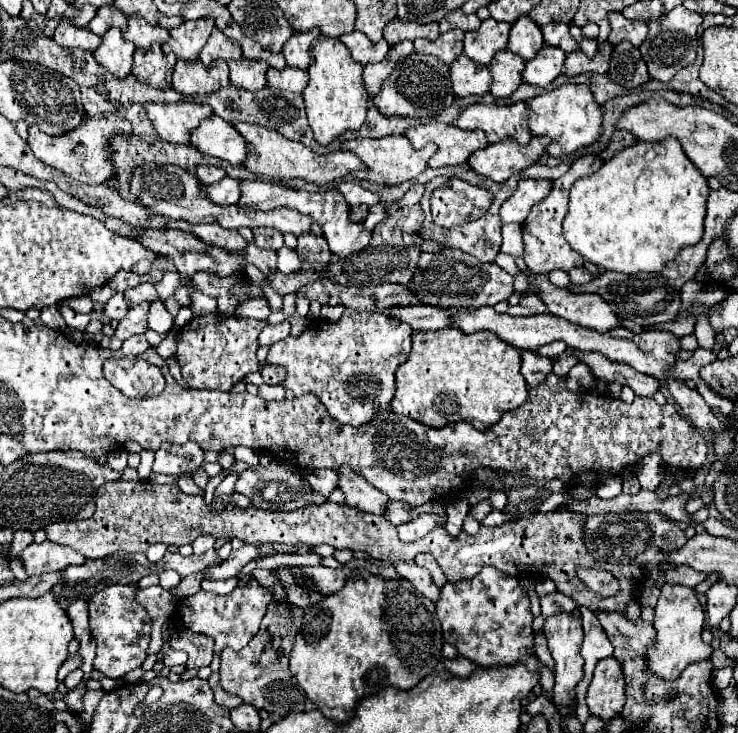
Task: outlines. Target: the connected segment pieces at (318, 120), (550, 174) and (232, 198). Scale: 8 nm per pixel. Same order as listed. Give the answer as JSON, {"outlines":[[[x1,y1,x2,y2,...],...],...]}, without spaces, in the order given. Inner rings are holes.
{"outlines":[[[323,38,313,48,313,60,309,66,309,82,303,90,305,110,315,142,321,146,331,144,347,130,357,130,367,116,369,96,363,88,363,66,351,58,349,48,335,38]],[[563,161,556,167,550,168,539,163,524,169,522,177,531,179,557,179,565,174,571,167,572,161]],[[225,176,225,178,221,178,221,180,215,182,215,184,201,186,199,190,201,190,201,192,205,194,205,198,209,198,211,202,215,202,215,204,219,204,219,206,231,206,231,204,235,204,237,198,239,198,239,180]]]}

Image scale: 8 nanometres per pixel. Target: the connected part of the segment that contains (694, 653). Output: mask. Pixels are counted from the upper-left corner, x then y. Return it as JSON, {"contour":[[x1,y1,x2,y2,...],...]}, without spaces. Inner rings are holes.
{"contour":[[669,582,663,584,659,602,655,606,653,626,657,630,657,644,655,650,649,650,647,654,649,668,667,680,673,680,681,674,681,670,687,664,711,658,711,648,701,640,703,620,705,620,705,612,697,600,695,588,683,584,669,584]]}

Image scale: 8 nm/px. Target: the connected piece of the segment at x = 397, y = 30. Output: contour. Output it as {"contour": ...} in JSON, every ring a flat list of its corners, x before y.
{"contour":[[391,20,385,28,383,28,383,38,395,46,399,44,401,40,409,38,409,40,415,40,415,38,427,38,427,40,435,40,439,36,439,24,437,22,431,22,431,24,417,24,417,22,411,22,411,20]]}

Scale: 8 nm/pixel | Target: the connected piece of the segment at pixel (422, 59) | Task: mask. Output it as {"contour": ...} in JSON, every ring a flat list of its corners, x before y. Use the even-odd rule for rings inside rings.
{"contour":[[415,52,393,68,391,76,385,80,385,86,373,98,373,102,375,102,377,110,387,118,391,118,391,116,435,118,451,106,453,98,455,96,453,96,451,82,449,82,449,66,439,62,433,56]]}

